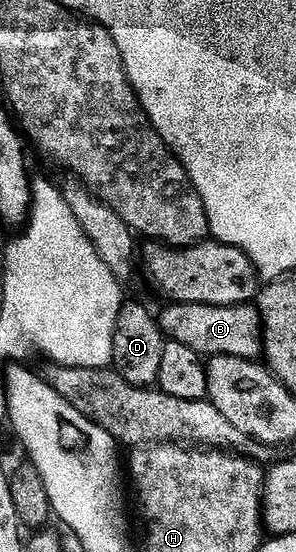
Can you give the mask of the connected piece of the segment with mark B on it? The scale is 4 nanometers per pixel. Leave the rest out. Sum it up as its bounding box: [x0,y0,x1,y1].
[158,303,263,361]

